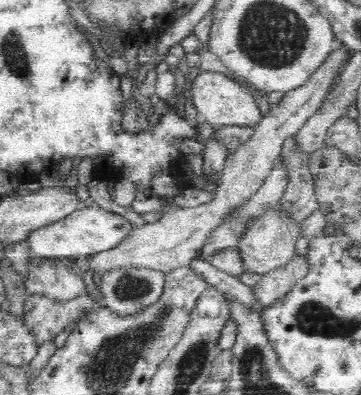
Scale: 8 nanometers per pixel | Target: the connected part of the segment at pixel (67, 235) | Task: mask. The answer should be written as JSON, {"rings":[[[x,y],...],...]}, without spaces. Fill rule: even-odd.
{"rings":[[[90,203],[72,211],[58,222],[34,230],[28,236],[28,246],[33,256],[46,258],[83,259],[93,254],[116,248],[124,238],[129,238],[134,225],[120,214],[106,211]]]}

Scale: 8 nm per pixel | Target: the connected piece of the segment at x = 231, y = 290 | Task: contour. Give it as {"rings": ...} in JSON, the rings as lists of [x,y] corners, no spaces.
{"rings":[[[194,259],[190,262],[190,265],[198,273],[206,277],[206,281],[208,281],[210,287],[218,287],[220,291],[224,291],[228,295],[231,301],[237,301],[242,306],[246,306],[246,308],[264,315],[265,307],[259,302],[254,289],[252,289],[252,286],[241,282],[239,277],[214,268],[209,261],[204,262],[203,260]]]}

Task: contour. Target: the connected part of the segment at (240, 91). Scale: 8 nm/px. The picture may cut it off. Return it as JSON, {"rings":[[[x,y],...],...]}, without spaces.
{"rings":[[[203,71],[194,78],[191,90],[192,100],[198,113],[207,124],[214,127],[255,128],[262,121],[264,114],[258,108],[256,100],[241,84],[222,73]]]}

